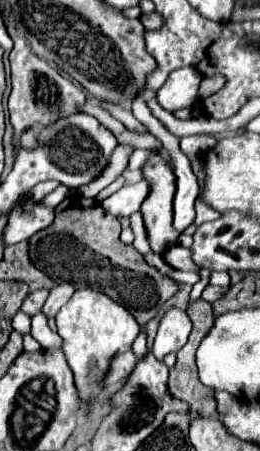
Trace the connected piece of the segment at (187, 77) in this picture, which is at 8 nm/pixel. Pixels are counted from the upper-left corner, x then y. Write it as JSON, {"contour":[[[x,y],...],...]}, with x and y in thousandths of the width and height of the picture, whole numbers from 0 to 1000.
{"contour":[[[700,149],[654,162],[654,180],[631,184],[623,220],[608,228],[638,246],[677,246],[708,237],[738,237],[754,224],[754,197],[769,197],[769,162],[746,149]]]}

